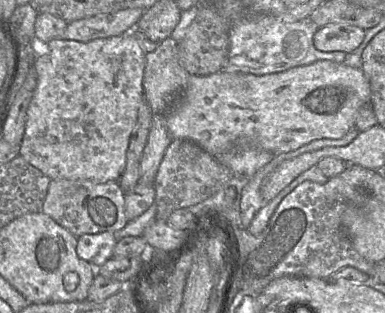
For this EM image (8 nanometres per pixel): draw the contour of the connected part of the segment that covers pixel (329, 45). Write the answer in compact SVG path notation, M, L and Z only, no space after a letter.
M327 24L314 34L314 45L320 51L353 52L362 43L365 30L358 26Z

